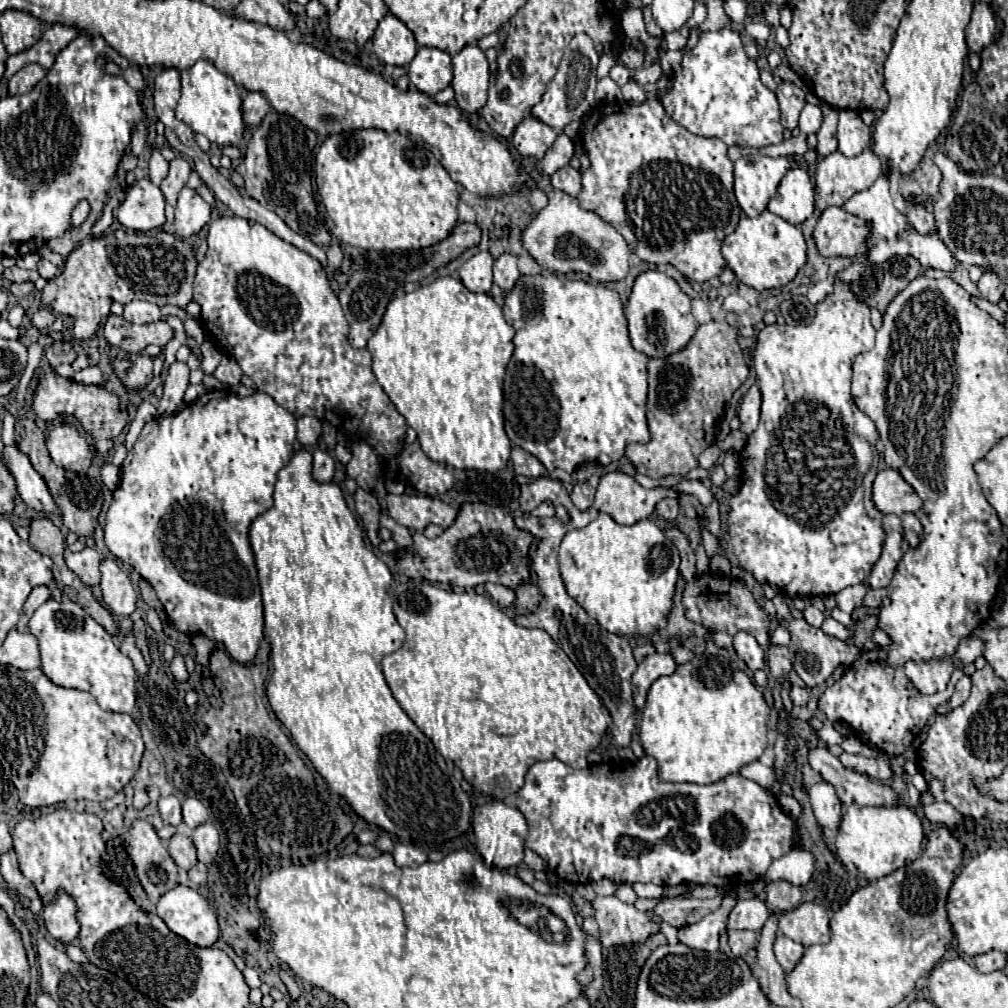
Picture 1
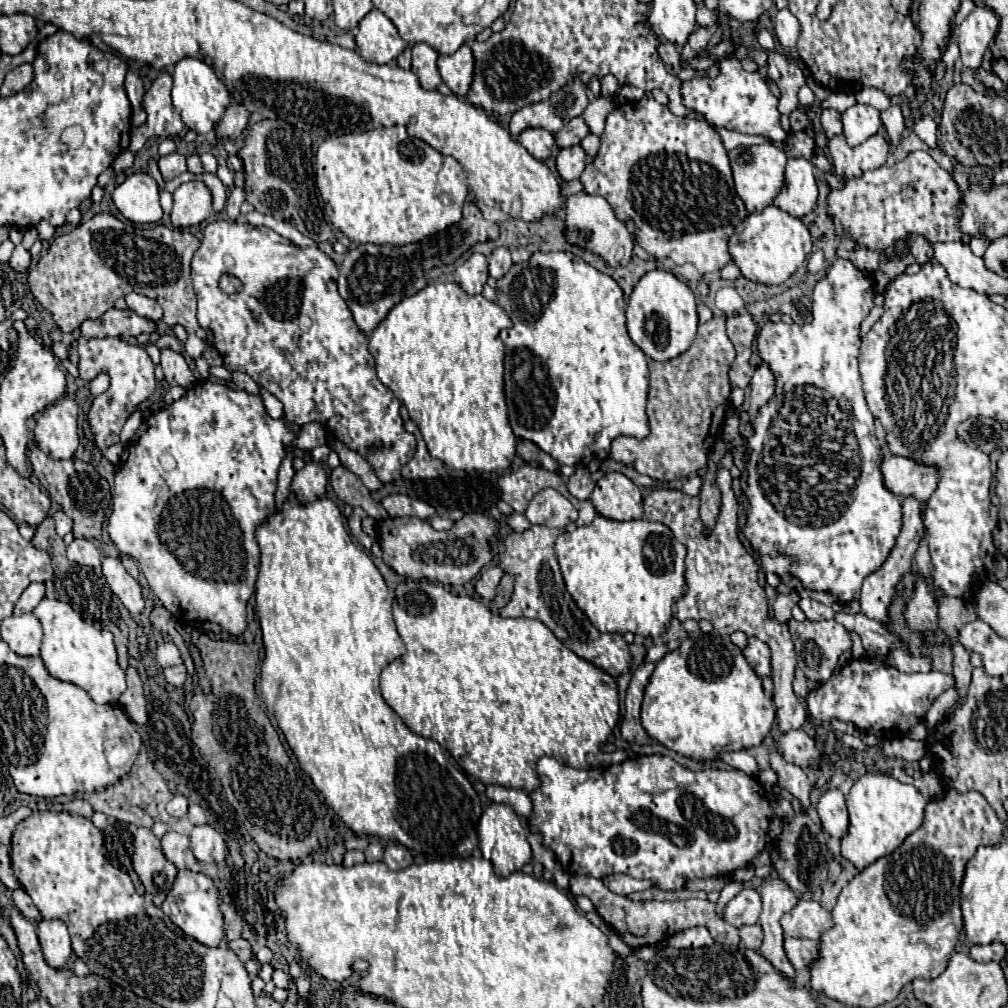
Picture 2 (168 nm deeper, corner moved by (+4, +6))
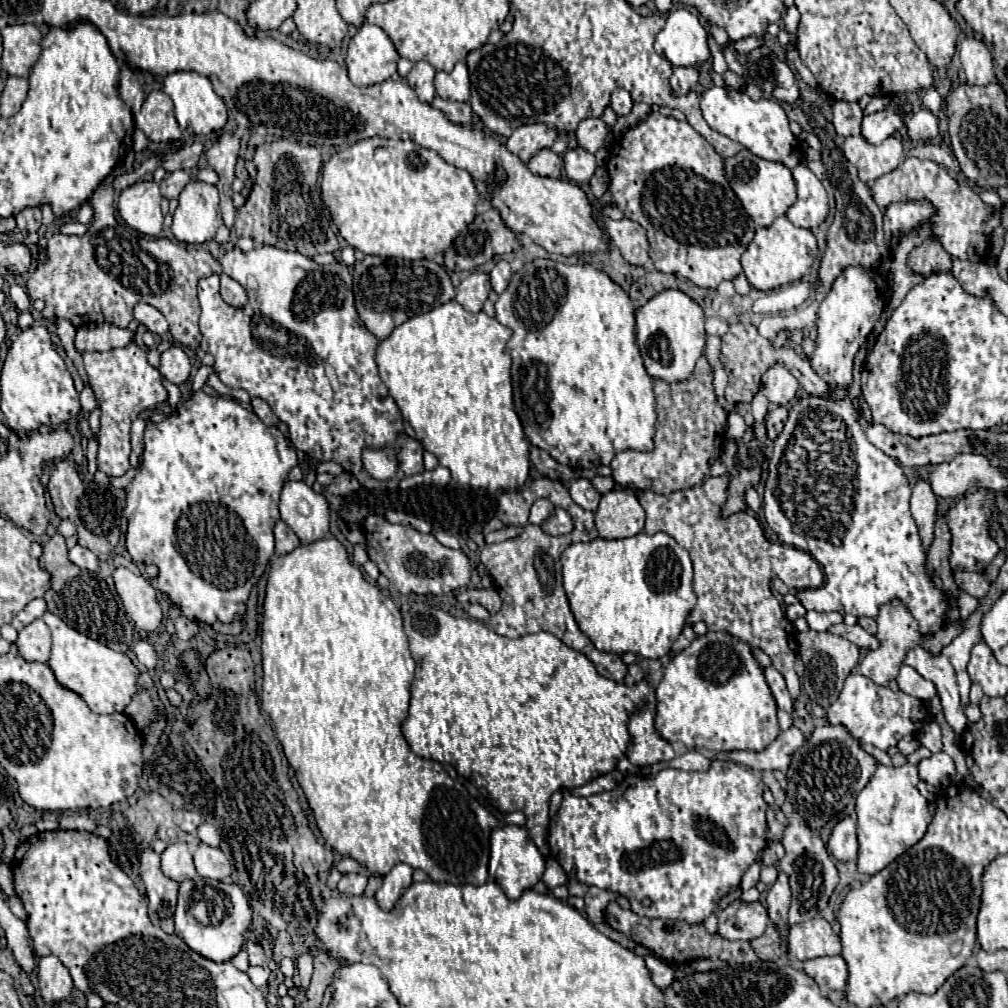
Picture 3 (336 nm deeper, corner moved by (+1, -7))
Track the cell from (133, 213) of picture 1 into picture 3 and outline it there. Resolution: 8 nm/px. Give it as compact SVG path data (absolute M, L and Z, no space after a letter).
M136 182L122 190L118 212L130 228L148 236L158 236L164 224L160 200L162 196L156 182Z

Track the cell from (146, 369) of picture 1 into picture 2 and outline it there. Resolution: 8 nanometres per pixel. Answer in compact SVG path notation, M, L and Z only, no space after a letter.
M79 337L79 375L83 381L91 381L97 375L109 375L109 389L93 399L89 409L89 425L95 433L95 443L99 449L111 447L119 443L121 427L125 425L127 417L155 393L155 365L149 359L147 351L139 345L131 345L121 337L105 337L105 339L85 339Z

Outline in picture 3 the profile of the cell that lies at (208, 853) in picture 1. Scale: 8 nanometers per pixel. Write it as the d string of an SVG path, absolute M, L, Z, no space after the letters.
M200 844L196 848L194 866L202 878L214 878L222 882L228 882L232 872L232 864L226 858L226 854L220 848L212 848L208 844Z

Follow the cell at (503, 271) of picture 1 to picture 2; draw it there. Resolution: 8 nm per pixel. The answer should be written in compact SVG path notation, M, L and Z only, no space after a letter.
M497 247L489 257L489 275L493 279L501 279L511 269L511 253L507 247Z

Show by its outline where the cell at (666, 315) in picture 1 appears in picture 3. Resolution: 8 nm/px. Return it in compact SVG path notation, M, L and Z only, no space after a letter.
M676 288L662 290L636 312L636 340L652 378L662 378L666 382L686 380L704 350L704 312L684 292Z

